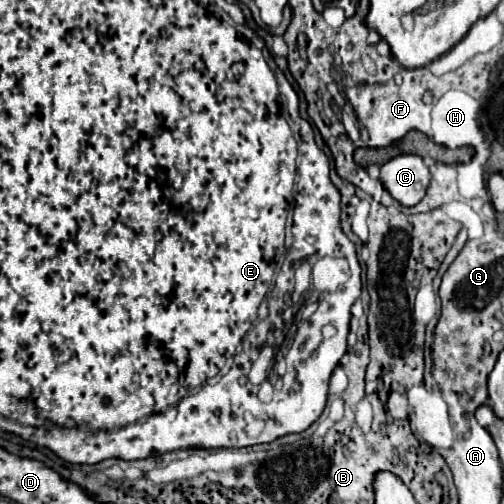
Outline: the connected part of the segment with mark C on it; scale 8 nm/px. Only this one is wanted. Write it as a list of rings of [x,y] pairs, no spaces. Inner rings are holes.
[[[398,155],[380,167],[384,189],[406,207],[422,201],[430,183],[430,171],[418,155]]]

